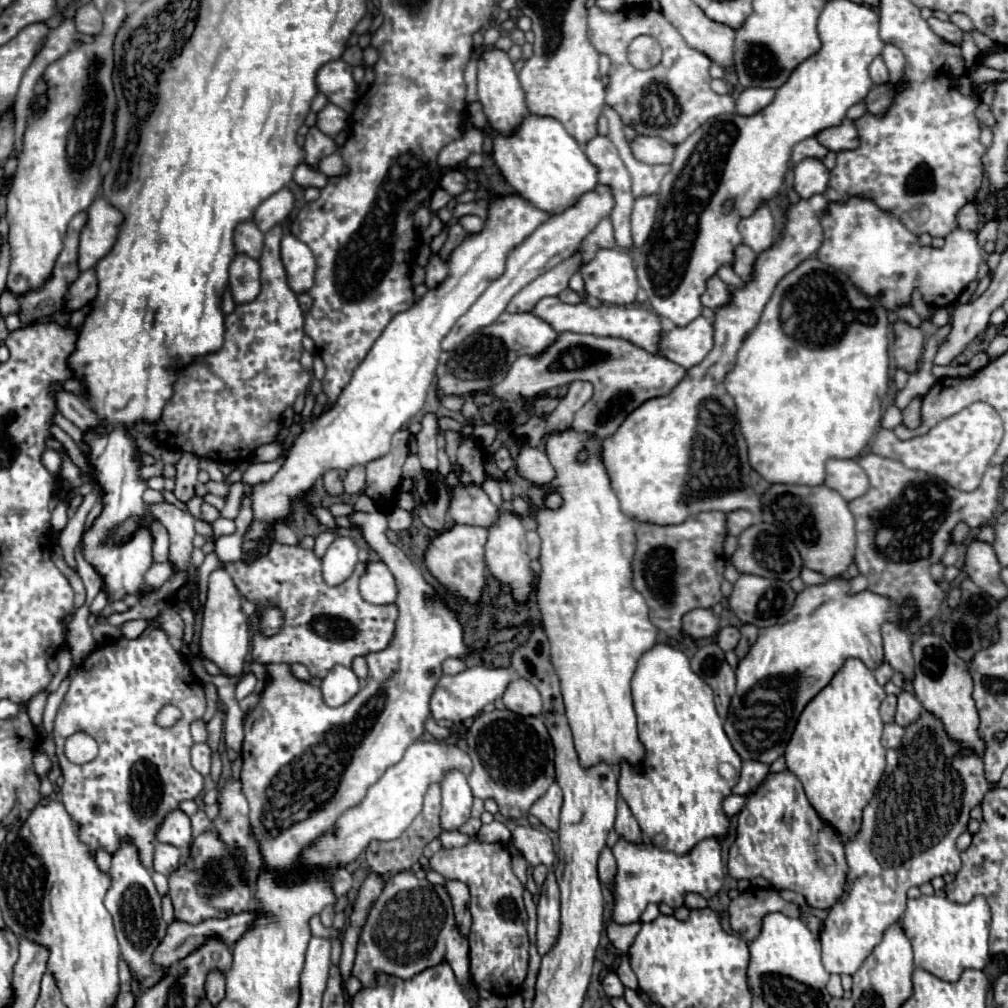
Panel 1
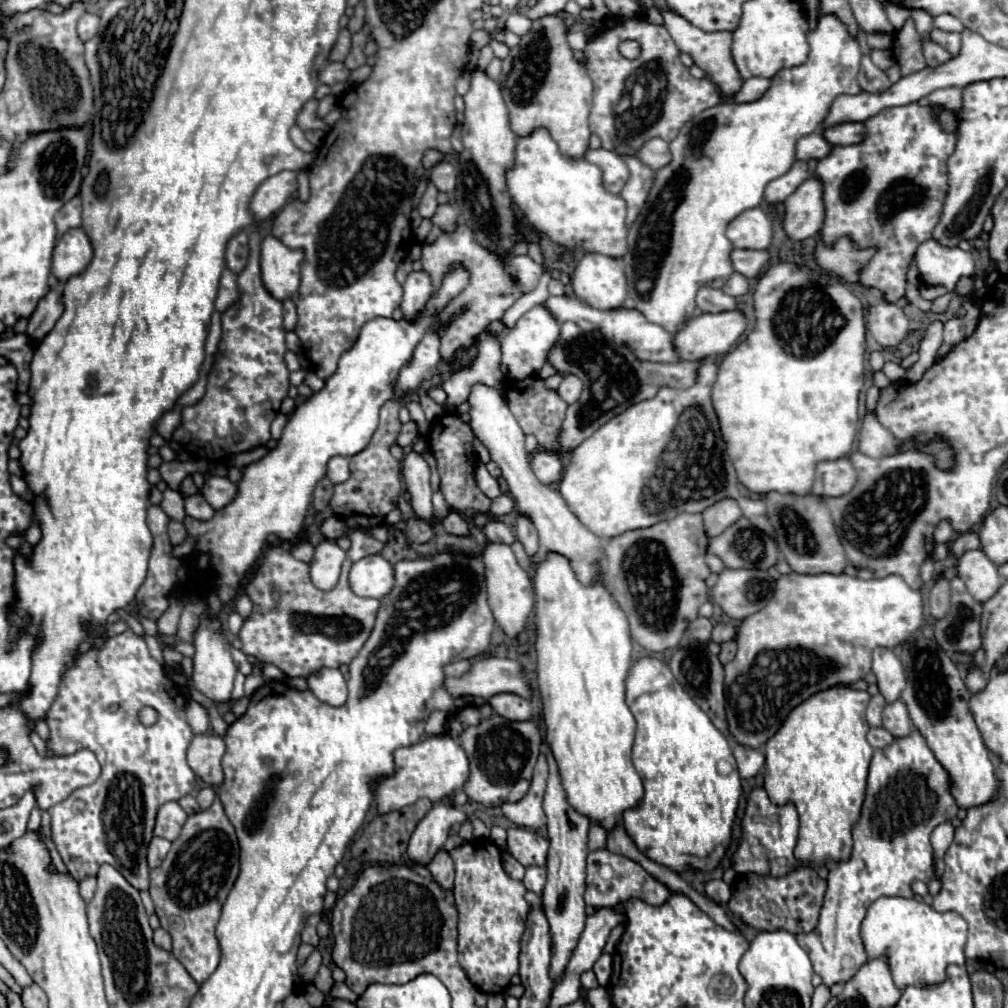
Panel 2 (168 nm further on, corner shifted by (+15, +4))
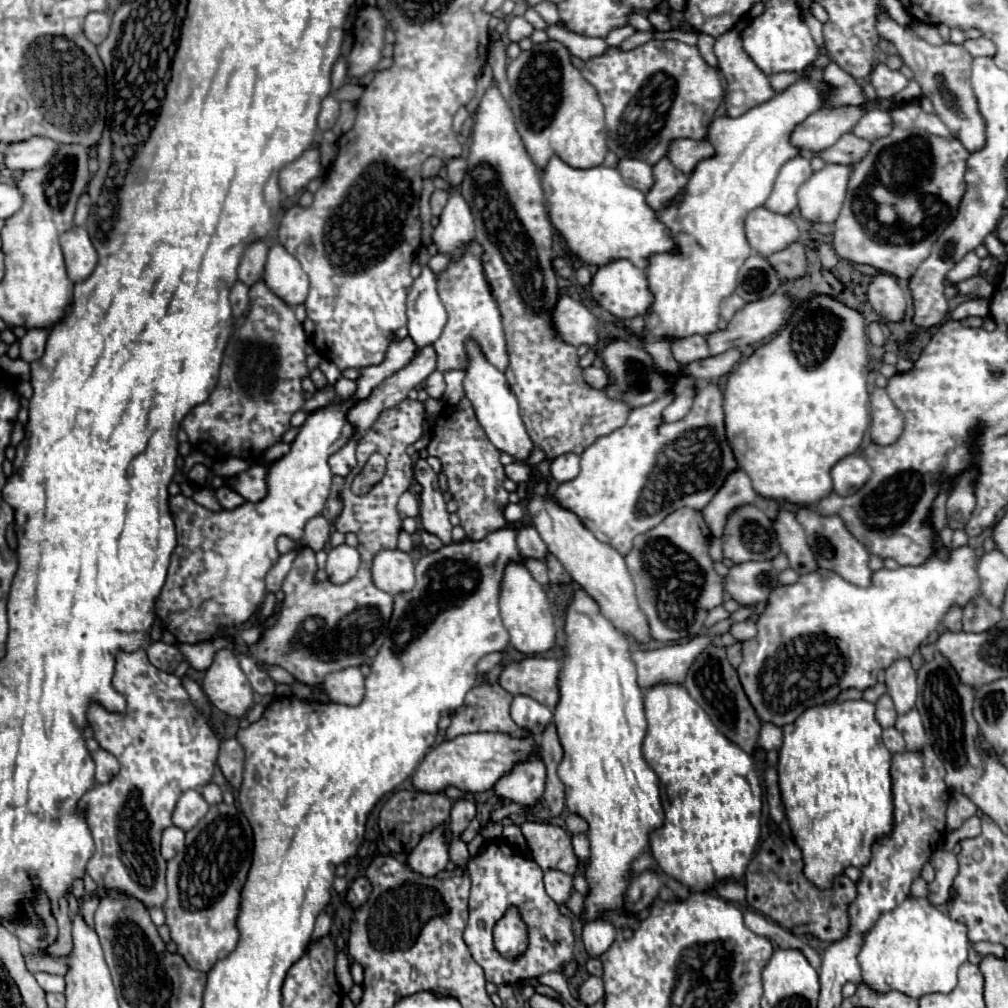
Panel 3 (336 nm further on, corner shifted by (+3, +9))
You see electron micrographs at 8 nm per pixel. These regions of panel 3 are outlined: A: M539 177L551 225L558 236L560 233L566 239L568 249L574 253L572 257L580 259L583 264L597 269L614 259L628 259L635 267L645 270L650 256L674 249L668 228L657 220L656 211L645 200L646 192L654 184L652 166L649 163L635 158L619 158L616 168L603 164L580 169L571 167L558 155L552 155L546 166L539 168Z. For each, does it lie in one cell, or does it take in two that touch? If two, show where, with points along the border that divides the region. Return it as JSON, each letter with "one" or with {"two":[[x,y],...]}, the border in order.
{"A":{"two":[[616,168],[628,184],[644,194]]}}

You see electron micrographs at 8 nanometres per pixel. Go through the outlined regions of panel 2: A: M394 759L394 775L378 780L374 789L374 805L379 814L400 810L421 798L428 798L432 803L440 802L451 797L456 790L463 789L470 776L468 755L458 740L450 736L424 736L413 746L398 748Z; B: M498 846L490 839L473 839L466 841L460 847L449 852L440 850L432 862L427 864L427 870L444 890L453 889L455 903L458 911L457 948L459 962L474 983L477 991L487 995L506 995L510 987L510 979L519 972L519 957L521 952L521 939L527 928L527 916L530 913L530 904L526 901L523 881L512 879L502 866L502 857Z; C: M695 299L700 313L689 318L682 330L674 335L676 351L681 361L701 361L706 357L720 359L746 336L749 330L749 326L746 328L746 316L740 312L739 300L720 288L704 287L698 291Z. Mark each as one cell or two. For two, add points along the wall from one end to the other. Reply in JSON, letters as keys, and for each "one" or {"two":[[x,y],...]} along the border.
{"A":"one","B":{"two":[[449,852],[449,856],[454,864],[453,888]]},"C":{"two":[[738,307],[715,313],[700,313]]}}

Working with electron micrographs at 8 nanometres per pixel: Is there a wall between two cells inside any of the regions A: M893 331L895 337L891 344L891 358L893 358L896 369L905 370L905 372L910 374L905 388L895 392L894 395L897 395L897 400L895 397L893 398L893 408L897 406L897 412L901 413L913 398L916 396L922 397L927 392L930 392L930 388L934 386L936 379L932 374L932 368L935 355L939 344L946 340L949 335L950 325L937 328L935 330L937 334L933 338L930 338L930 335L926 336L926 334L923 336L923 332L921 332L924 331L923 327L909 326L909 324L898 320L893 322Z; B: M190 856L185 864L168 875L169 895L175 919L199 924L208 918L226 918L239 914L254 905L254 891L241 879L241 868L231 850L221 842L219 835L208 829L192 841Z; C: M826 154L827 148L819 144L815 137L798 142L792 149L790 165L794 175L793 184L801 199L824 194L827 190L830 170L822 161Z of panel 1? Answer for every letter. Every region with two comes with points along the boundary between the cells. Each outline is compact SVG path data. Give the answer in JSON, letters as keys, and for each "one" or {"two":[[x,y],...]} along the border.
{"A":{"two":[[927,336],[923,343],[921,361],[916,370],[910,374]]},"B":"one","C":{"two":[[821,159],[819,157],[805,157],[792,168]]}}

